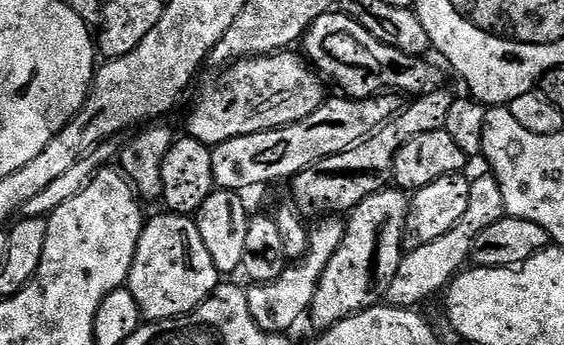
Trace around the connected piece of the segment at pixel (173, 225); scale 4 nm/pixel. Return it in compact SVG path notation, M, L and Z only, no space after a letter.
M160 212L145 223L139 236L139 244L135 248L135 260L131 264L127 288L131 296L135 296L135 304L139 304L142 319L151 322L162 322L168 318L184 318L192 314L196 306L201 305L212 295L219 285L219 275L215 263L211 261L203 236L199 236L199 228L192 217L172 212Z

